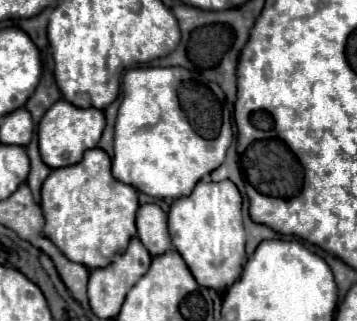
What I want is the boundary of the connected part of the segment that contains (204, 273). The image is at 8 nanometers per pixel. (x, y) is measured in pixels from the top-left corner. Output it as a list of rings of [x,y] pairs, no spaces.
[[[200,180],[190,196],[174,200],[174,204],[168,212],[168,228],[170,228],[170,236],[172,236],[172,244],[174,244],[176,252],[184,258],[186,266],[192,270],[192,276],[196,278],[196,282],[200,282],[200,286],[212,288],[216,292],[220,292],[220,290],[226,292],[240,278],[244,262],[246,262],[246,252],[244,252],[246,232],[242,226],[242,196],[234,182]]]

